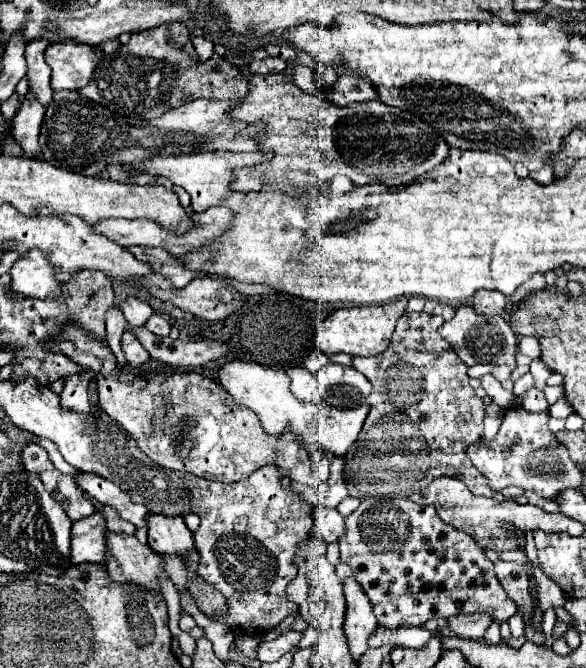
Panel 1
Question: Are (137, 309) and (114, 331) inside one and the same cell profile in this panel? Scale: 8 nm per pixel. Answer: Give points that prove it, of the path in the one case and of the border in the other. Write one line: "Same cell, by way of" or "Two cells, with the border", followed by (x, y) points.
Two cells, with the border (118, 302), (120, 310), (122, 310), (124, 318), (129, 322), (129, 325)

